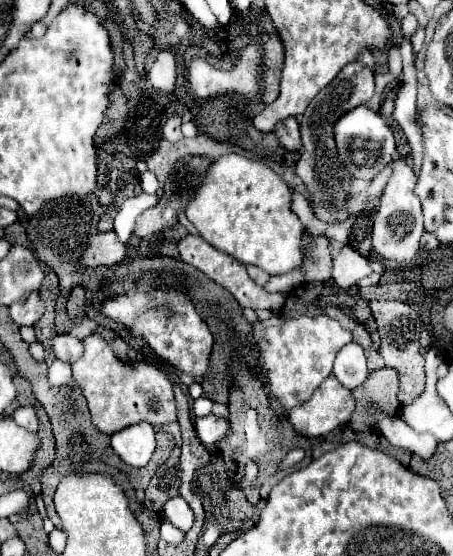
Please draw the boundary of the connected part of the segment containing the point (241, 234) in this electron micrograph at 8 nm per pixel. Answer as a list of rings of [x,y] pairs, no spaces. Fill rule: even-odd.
[[[223,155],[209,167],[185,215],[201,237],[223,253],[237,257],[245,265],[257,265],[269,275],[283,275],[299,269],[303,263],[303,225],[293,213],[291,201],[291,187],[267,165],[243,155]]]

